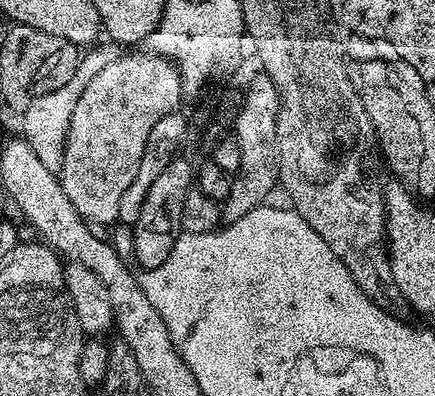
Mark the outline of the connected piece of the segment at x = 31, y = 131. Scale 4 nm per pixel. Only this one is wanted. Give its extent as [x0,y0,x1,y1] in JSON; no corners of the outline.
[22,46,118,172]

